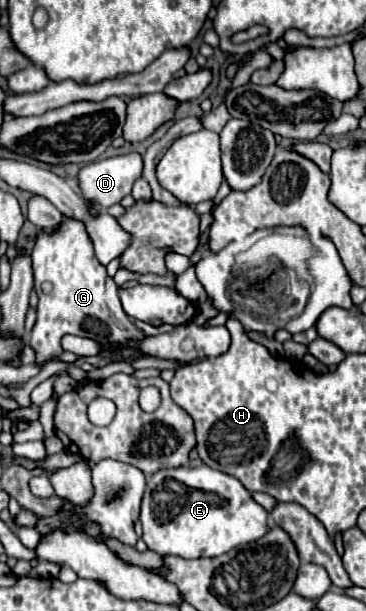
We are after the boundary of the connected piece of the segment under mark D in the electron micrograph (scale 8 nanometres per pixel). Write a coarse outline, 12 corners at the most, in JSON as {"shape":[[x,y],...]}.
{"shape":[[137,152],[85,164],[81,198],[119,204],[143,176]]}

